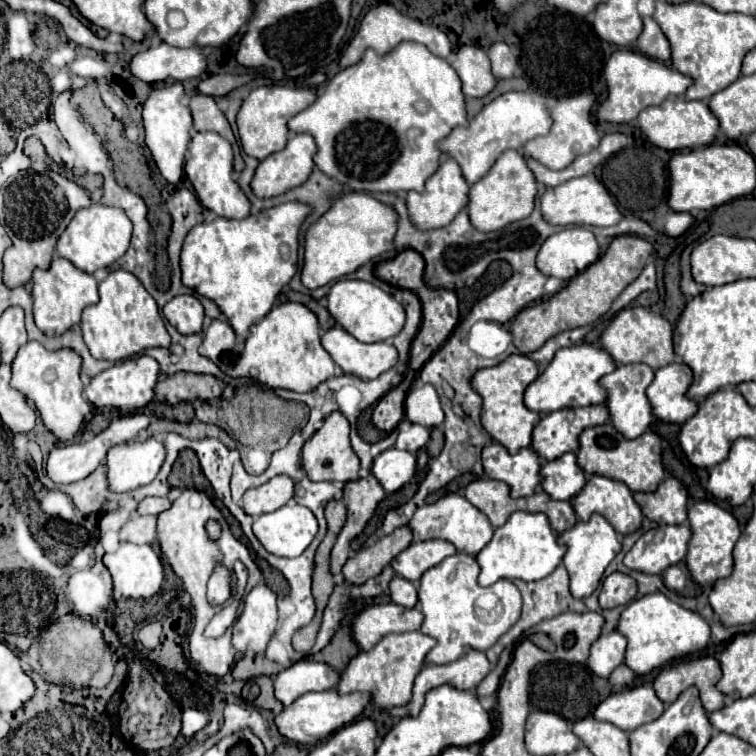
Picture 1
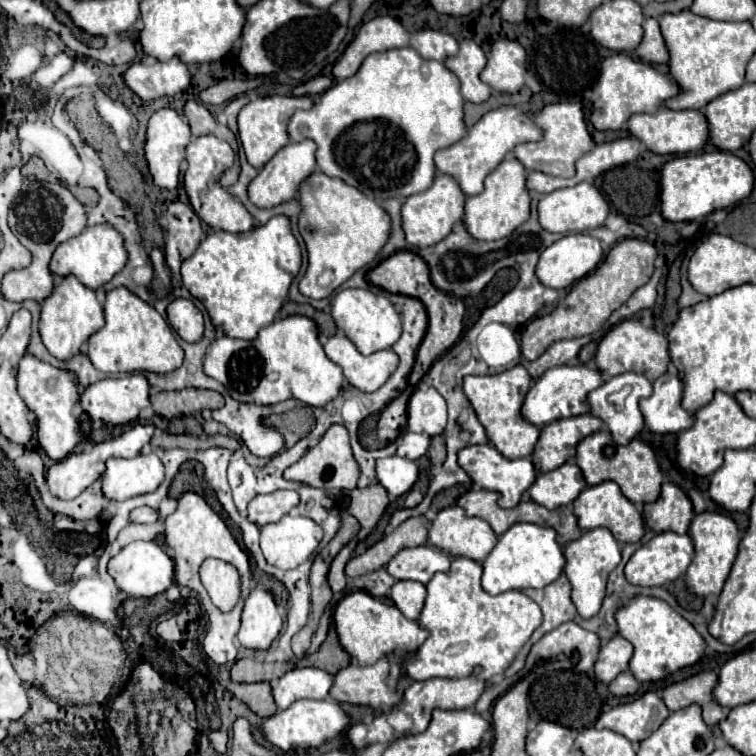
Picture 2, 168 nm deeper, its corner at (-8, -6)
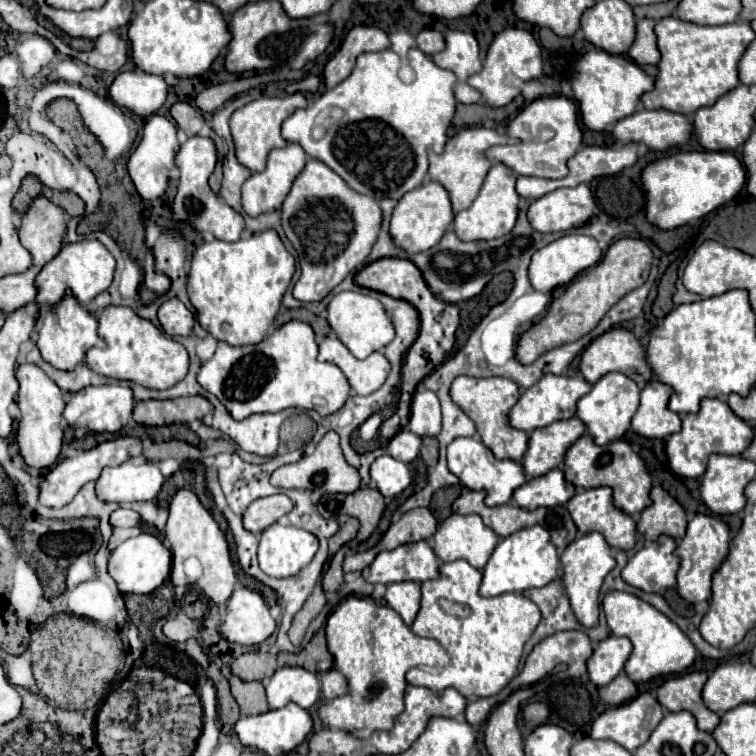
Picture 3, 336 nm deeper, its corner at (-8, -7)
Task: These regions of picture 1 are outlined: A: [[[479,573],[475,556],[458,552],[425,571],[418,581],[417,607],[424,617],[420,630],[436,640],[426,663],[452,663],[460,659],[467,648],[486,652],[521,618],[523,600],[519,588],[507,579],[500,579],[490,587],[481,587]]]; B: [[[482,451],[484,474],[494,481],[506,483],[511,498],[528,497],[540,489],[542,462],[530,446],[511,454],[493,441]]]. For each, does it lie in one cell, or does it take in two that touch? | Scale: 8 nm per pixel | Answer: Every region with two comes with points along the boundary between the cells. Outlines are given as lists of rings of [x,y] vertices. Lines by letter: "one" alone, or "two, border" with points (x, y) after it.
A: one
B: one

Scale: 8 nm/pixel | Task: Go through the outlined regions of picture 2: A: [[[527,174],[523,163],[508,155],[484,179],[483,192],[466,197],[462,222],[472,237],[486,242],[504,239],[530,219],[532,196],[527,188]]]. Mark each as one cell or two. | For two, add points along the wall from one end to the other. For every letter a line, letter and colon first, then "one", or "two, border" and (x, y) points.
A: one

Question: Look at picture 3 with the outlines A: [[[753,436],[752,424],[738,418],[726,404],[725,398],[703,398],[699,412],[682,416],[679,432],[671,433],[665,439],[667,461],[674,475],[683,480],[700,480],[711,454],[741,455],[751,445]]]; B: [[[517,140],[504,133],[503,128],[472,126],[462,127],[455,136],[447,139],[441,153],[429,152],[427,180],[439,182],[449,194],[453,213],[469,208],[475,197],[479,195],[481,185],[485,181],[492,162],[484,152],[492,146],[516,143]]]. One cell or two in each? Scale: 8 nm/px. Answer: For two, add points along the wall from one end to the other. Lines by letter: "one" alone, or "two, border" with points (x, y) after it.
A: one
B: one

